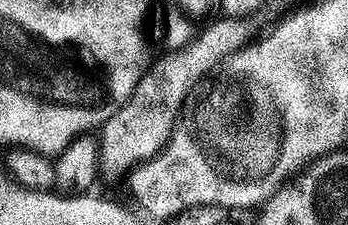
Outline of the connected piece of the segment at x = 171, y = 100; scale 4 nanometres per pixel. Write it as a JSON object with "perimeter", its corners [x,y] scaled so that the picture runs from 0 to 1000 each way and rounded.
{"perimeter":[[[670,71],[626,84],[598,124],[583,124],[575,142],[569,129],[523,213],[483,227],[483,249],[463,253],[448,284],[443,271],[382,400],[371,453],[296,551],[279,604],[282,760],[293,796],[342,800],[353,778],[356,796],[402,729],[468,671],[491,609],[491,582],[514,547],[514,520],[540,458],[537,422],[595,333],[603,342],[655,249],[724,191],[718,84]]]}

